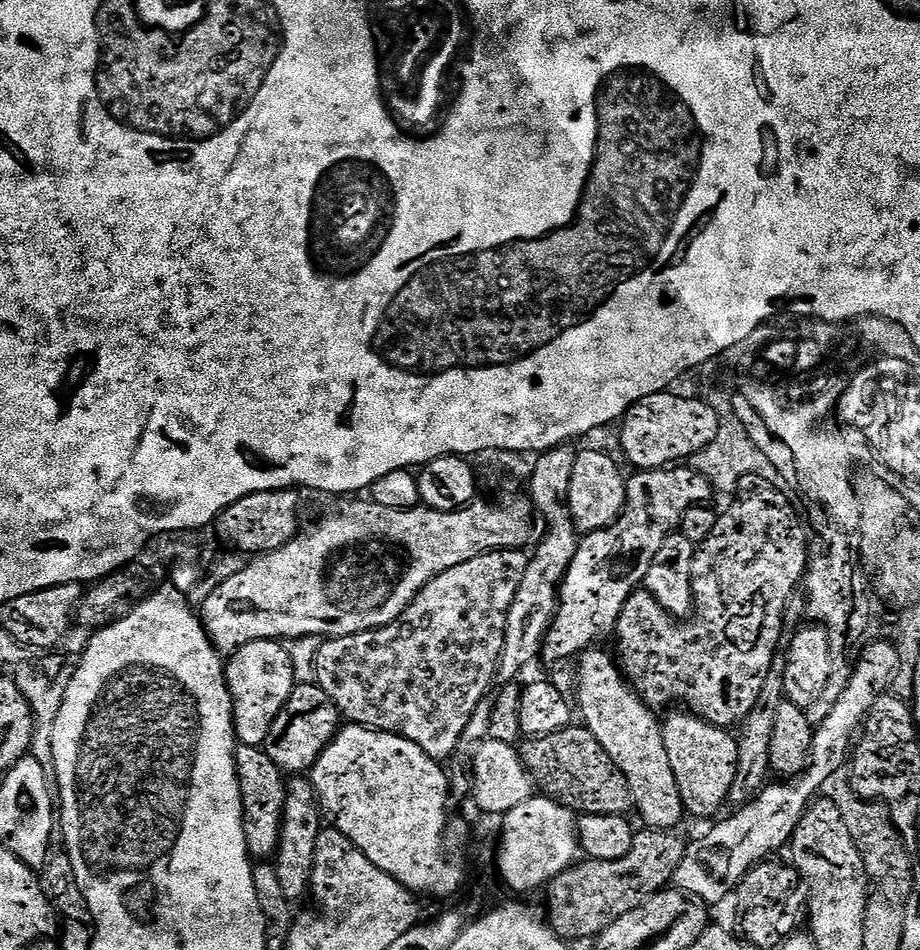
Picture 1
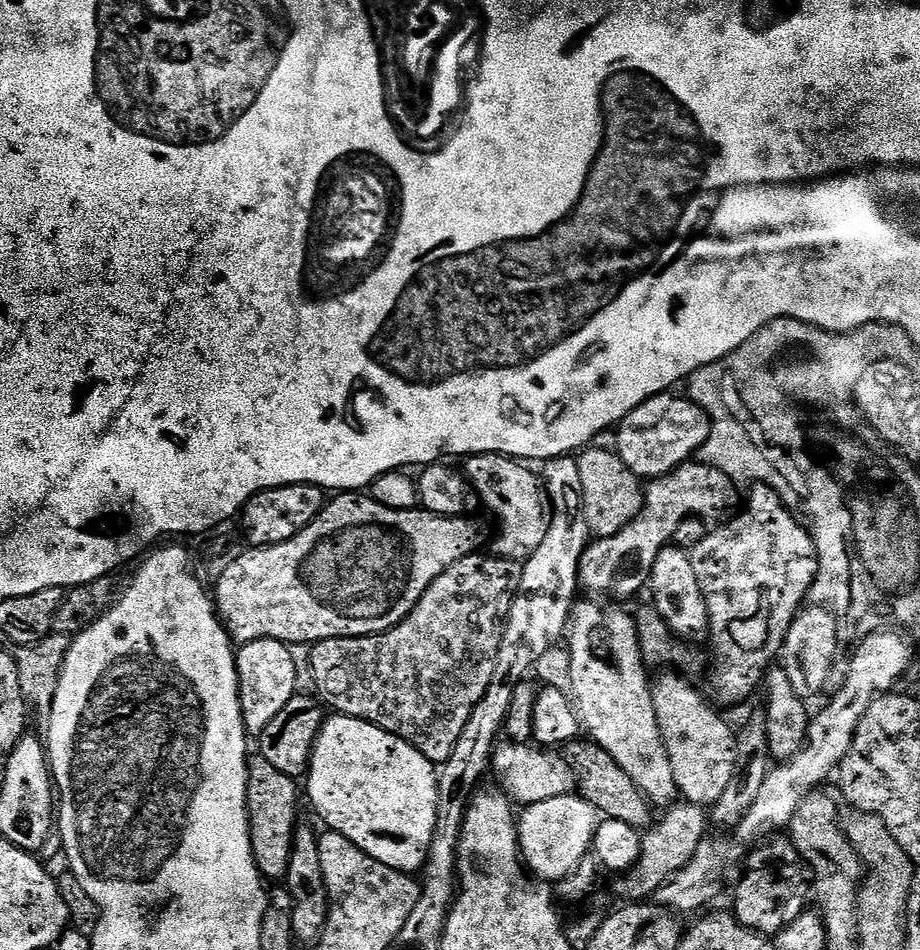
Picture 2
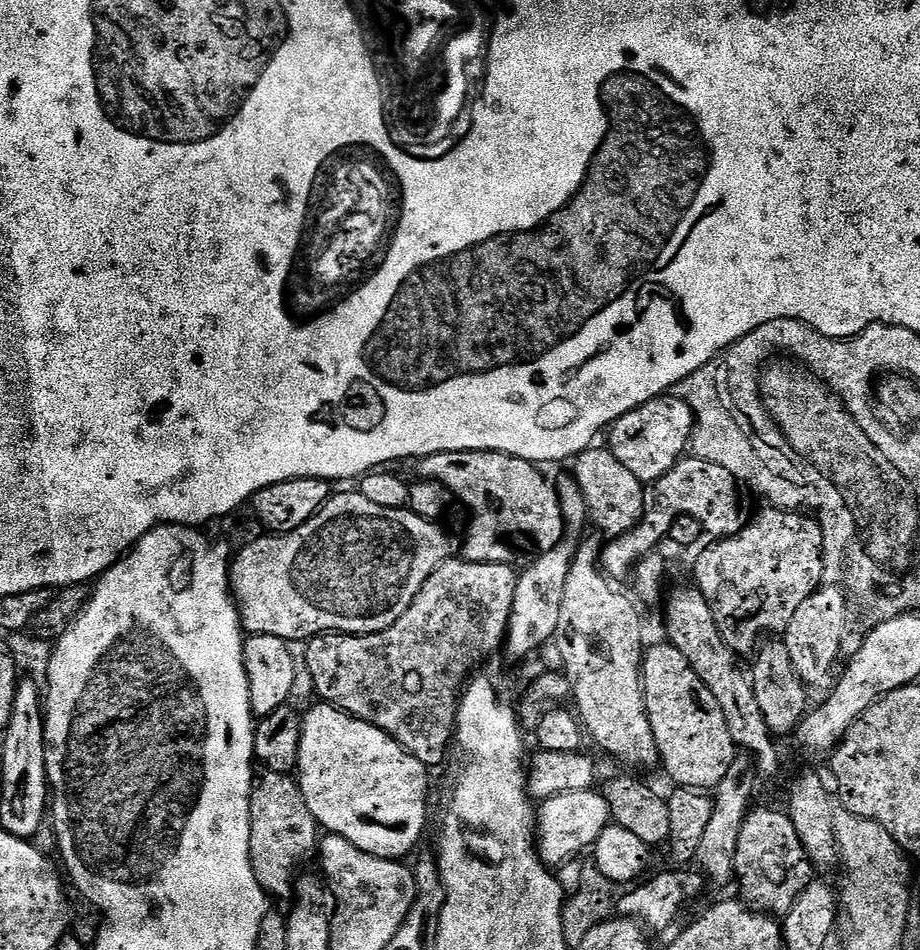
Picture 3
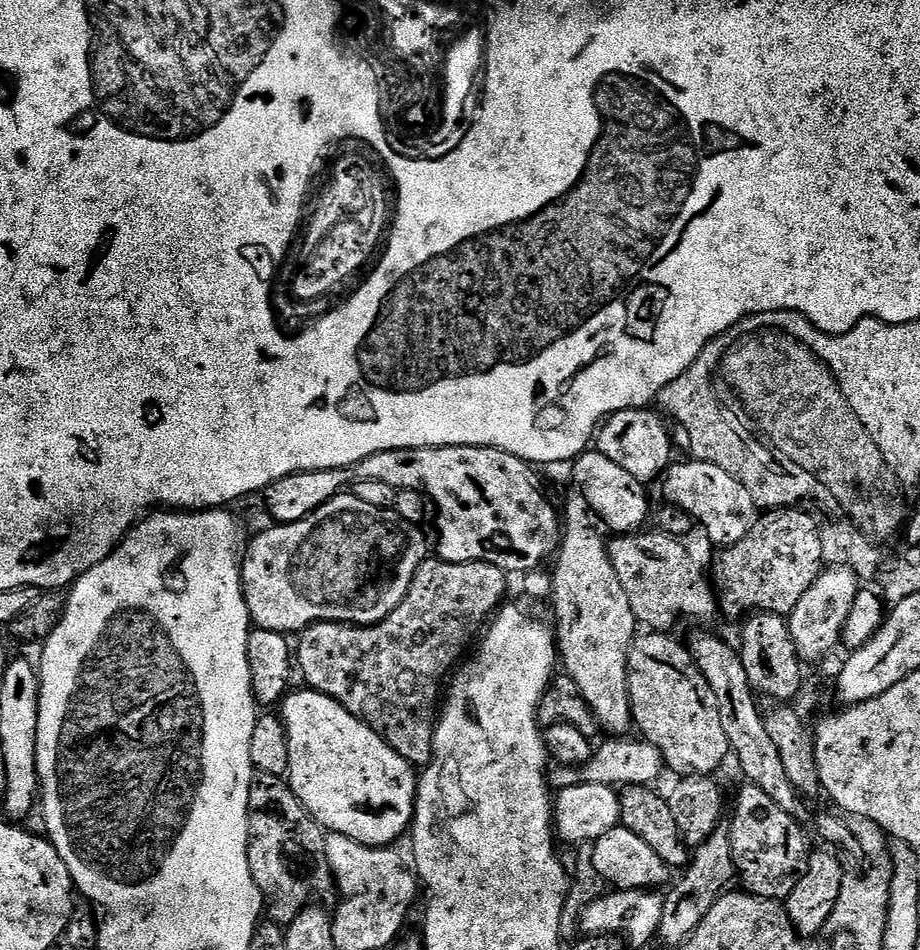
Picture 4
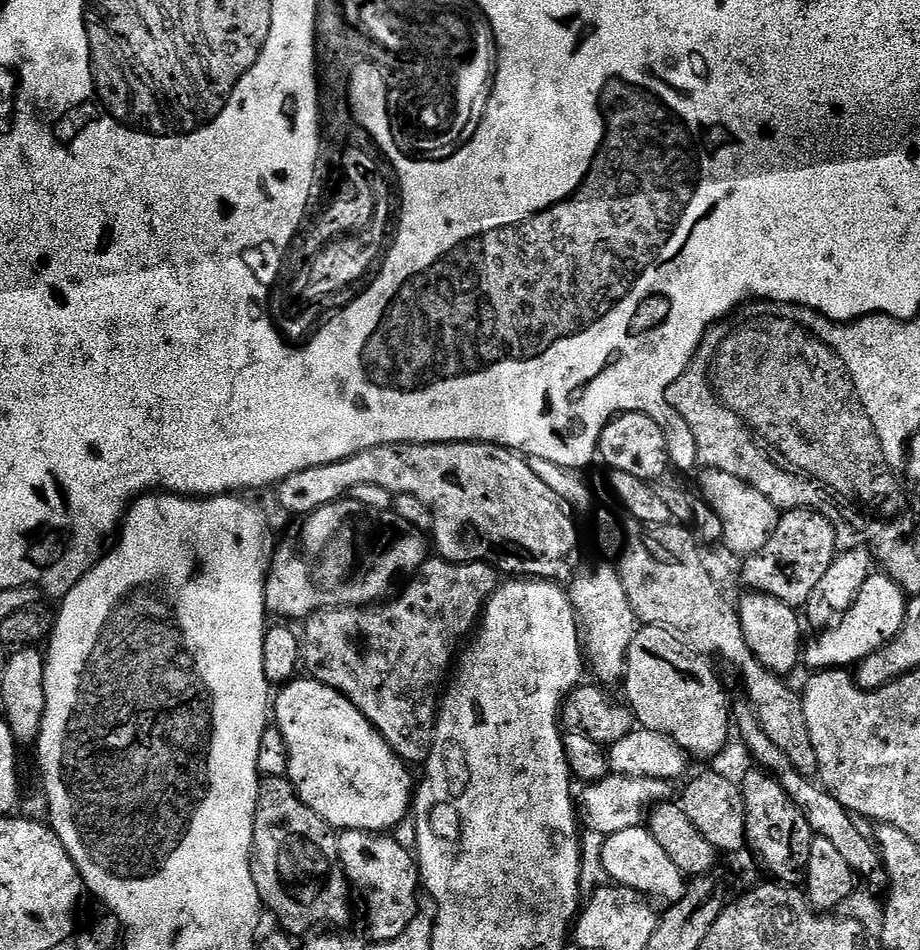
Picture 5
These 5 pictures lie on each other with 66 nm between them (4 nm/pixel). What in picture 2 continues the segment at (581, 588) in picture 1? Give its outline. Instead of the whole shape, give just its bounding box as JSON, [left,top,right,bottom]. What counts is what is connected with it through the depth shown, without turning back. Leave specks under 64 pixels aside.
[579,462,733,596]

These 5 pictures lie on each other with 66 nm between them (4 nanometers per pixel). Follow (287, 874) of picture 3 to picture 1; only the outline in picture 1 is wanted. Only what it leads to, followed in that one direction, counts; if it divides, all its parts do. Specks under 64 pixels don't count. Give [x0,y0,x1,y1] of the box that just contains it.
[236,743,286,862]

